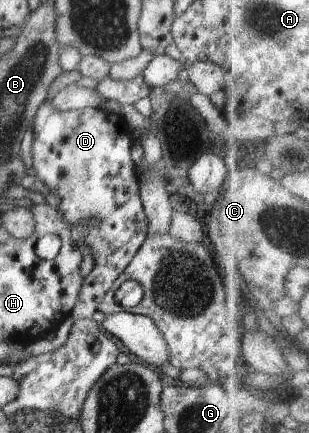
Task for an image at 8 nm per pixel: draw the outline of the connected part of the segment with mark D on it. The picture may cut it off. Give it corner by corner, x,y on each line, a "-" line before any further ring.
49,99
40,105
33,120
34,138
31,153
35,175
48,185
50,192
54,192
60,198
57,209
64,215
70,226
75,225
80,219
89,226
85,240
92,249
94,268
83,278
83,285
79,290
76,304
71,310
71,316
74,320
92,319
92,314
96,312
106,292
112,288
114,280
130,264
132,257
147,239
147,218
139,195
136,163
131,155
134,141
132,129
120,114
106,109
60,111
55,109

